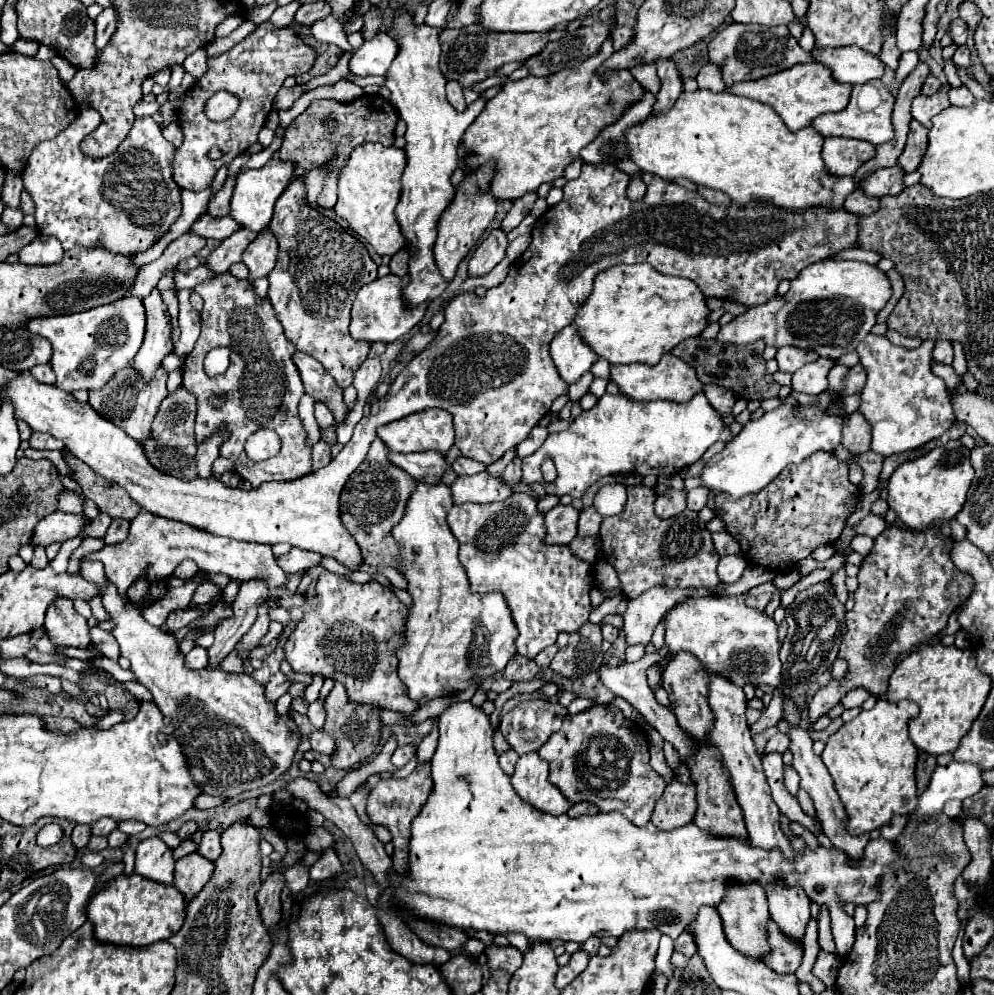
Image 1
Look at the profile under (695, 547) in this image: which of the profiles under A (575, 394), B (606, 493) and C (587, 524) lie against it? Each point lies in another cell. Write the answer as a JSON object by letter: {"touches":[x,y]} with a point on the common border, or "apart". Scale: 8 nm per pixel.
{"A":"apart","B":{"touches":[622,508]},"C":{"touches":[599,527]}}

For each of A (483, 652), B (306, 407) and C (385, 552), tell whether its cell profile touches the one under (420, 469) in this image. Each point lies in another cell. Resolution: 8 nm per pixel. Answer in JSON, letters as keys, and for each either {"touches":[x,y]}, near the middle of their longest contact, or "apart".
{"A":{"touches":[428,479]},"B":"apart","C":{"touches":[398,466]}}

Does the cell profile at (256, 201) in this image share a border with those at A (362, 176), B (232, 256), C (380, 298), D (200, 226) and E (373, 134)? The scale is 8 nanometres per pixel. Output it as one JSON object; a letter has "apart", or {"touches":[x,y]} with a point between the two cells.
{"A":"apart","B":{"touches":[248,229]},"C":"apart","D":{"touches":[234,219]},"E":{"touches":[283,159]}}

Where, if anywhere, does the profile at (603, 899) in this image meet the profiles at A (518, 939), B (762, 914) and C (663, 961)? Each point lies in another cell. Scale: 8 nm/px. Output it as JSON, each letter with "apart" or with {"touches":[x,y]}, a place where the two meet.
{"A":{"touches":[520,933]},"B":{"touches":[738,881]},"C":{"touches":[669,936]}}

